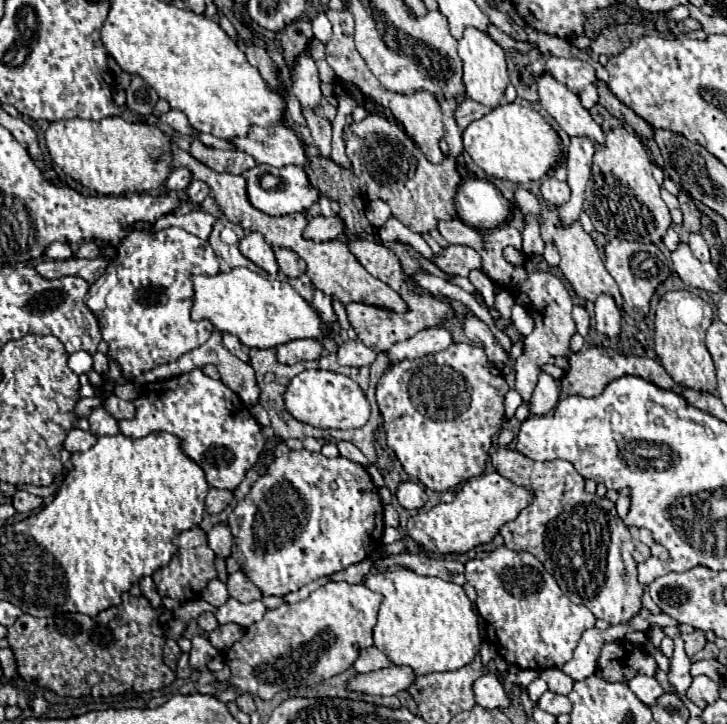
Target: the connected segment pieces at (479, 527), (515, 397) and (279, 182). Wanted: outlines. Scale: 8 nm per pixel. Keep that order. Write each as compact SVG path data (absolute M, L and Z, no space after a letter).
M484 473L472 477L462 485L452 503L440 503L430 511L418 511L406 523L408 535L426 551L436 553L436 549L446 553L468 553L470 549L488 543L500 529L500 525L516 519L516 515L528 507L532 501L532 491L512 485L506 477L494 473Z
M510 389L510 391L508 391L508 395L506 395L506 411L504 411L504 421L508 421L508 419L512 419L512 417L514 417L516 409L520 407L520 403L522 403L522 397L520 397L514 389Z
M256 165L244 173L246 177L246 195L248 201L266 215L288 215L288 213L300 213L300 209L310 209L320 195L312 185L308 185L308 177L302 167L270 167L270 165Z

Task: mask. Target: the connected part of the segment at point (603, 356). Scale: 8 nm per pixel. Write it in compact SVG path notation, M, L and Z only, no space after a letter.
M590 347L586 351L578 351L578 353L570 353L568 355L568 369L566 375L558 381L560 383L560 391L564 395L582 395L582 397L596 397L604 391L604 387L624 375L634 375L640 379L646 379L650 383L654 383L660 389L670 389L670 391L682 391L684 387L680 387L678 383L672 381L672 377L664 371L664 367L650 359L650 357L636 357L636 355L620 355L614 349L604 349L604 347Z

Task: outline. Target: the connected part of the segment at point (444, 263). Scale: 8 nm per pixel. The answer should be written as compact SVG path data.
M448 245L440 255L432 257L432 263L452 277L468 277L472 269L482 267L482 257L476 249L464 245Z

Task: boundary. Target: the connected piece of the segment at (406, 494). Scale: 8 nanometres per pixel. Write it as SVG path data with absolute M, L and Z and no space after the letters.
M406 481L406 483L398 485L396 499L404 509L410 509L410 511L420 509L428 501L428 497L424 493L424 487L420 487L418 483L412 483L412 481Z

